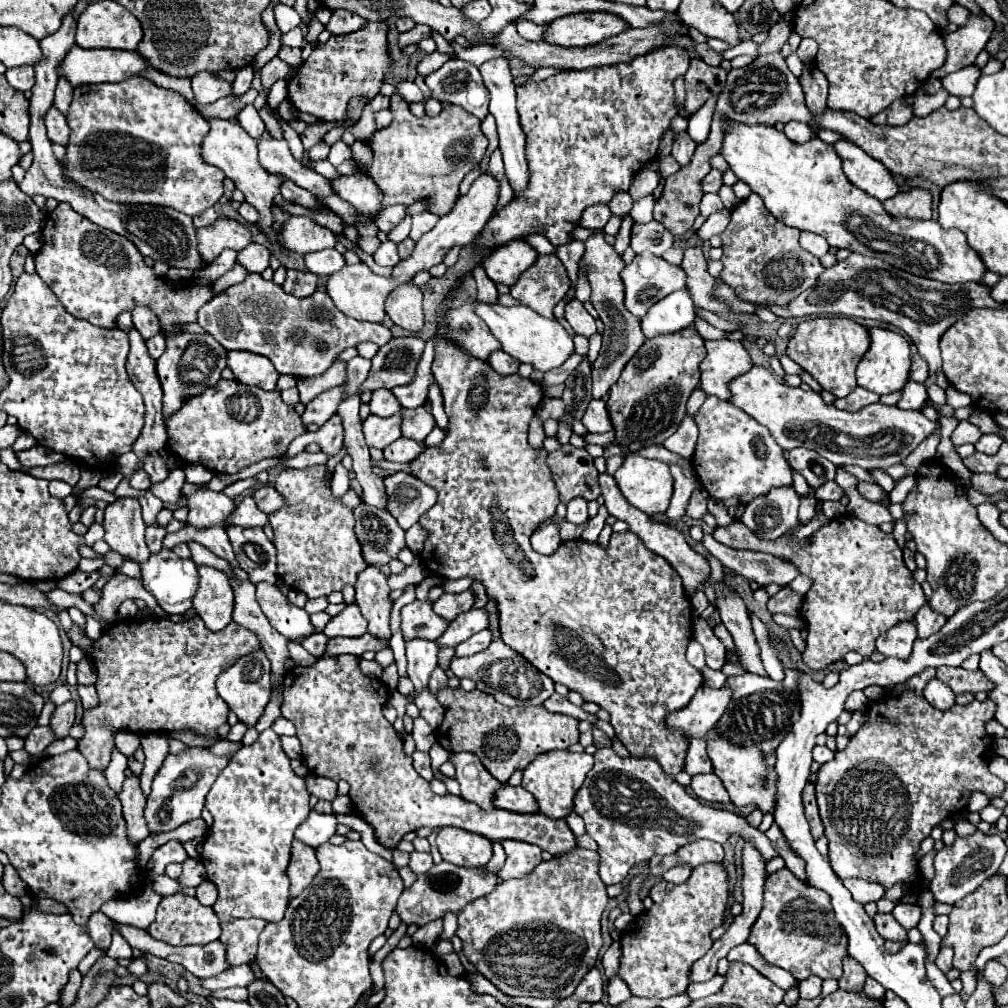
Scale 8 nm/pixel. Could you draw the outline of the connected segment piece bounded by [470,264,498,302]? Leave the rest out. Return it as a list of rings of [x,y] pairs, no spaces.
[[[476,264],[470,270],[470,274],[474,276],[474,280],[478,284],[478,300],[482,300],[482,302],[496,302],[496,298],[498,298],[496,284],[488,278],[488,274],[482,268],[482,264]]]

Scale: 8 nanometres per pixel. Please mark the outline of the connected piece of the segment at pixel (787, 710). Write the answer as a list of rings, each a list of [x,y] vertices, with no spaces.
[[[784,668],[782,682],[750,672],[730,676],[726,688],[732,690],[732,702],[714,730],[730,742],[736,742],[736,746],[760,746],[764,756],[774,754],[784,734],[792,728],[792,722],[800,718],[800,674],[802,672],[796,668]]]

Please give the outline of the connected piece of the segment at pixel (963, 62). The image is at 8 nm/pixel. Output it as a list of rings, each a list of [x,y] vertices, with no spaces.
[[[970,14],[970,20],[966,26],[944,36],[948,56],[946,56],[944,66],[934,70],[932,76],[944,78],[946,74],[956,72],[956,70],[972,64],[976,60],[978,52],[986,46],[992,30],[994,30],[994,22],[988,16],[978,18],[978,16]]]

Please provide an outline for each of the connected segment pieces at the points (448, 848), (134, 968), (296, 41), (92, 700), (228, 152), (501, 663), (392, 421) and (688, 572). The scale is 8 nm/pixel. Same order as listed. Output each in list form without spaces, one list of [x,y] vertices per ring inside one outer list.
[[[442,828],[436,844],[442,860],[456,866],[476,868],[484,866],[492,858],[492,842],[480,834],[472,834],[462,828]]]
[[[140,954],[140,956],[138,956],[138,958],[134,958],[134,960],[132,960],[132,964],[128,966],[130,974],[134,974],[136,978],[140,978],[142,974],[146,974],[146,972],[148,972],[148,960],[146,960],[146,956],[148,956],[148,954]]]
[[[299,27],[291,30],[281,37],[281,46],[301,48],[304,42],[304,35]]]
[[[78,686],[78,694],[80,694],[80,700],[82,700],[82,706],[84,708],[92,708],[98,704],[98,696],[96,696],[96,688],[94,686]]]
[[[208,118],[208,124],[210,124],[210,132],[204,136],[202,140],[202,158],[220,168],[230,180],[234,180],[236,188],[242,190],[242,194],[246,196],[246,202],[250,202],[262,216],[262,220],[258,222],[268,240],[270,242],[276,242],[276,232],[270,230],[270,224],[272,224],[272,214],[270,214],[270,206],[272,206],[272,198],[278,194],[278,186],[280,186],[280,180],[272,174],[268,174],[260,164],[258,164],[258,150],[256,150],[256,140],[252,140],[244,130],[242,126],[234,120],[224,120],[224,118]]]
[[[494,640],[486,650],[474,656],[454,658],[450,668],[458,678],[470,678],[478,690],[492,694],[504,706],[540,706],[554,694],[554,682],[526,662],[518,652],[508,648],[502,640]]]
[[[400,412],[390,416],[390,418],[370,414],[366,418],[366,442],[368,442],[368,446],[382,450],[390,442],[398,440],[402,436],[400,434],[400,422],[402,422]]]
[[[600,474],[600,476],[598,476],[598,482],[600,482],[600,488],[602,488],[602,496],[604,496],[604,500],[606,500],[604,506],[608,508],[608,512],[610,512],[612,516],[616,516],[618,520],[628,522],[630,530],[644,542],[644,546],[648,546],[648,550],[652,550],[654,554],[660,554],[664,560],[668,560],[668,562],[672,564],[672,568],[680,574],[680,578],[682,578],[682,582],[684,582],[684,588],[688,588],[688,590],[698,590],[698,588],[702,586],[704,578],[710,574],[710,566],[708,566],[708,562],[706,562],[700,554],[696,554],[696,552],[686,544],[682,532],[678,532],[678,530],[672,528],[672,526],[652,522],[652,520],[648,518],[648,514],[644,514],[644,512],[632,508],[632,506],[628,504],[628,500],[620,494],[620,488],[616,486],[616,480],[614,480],[610,474]]]

